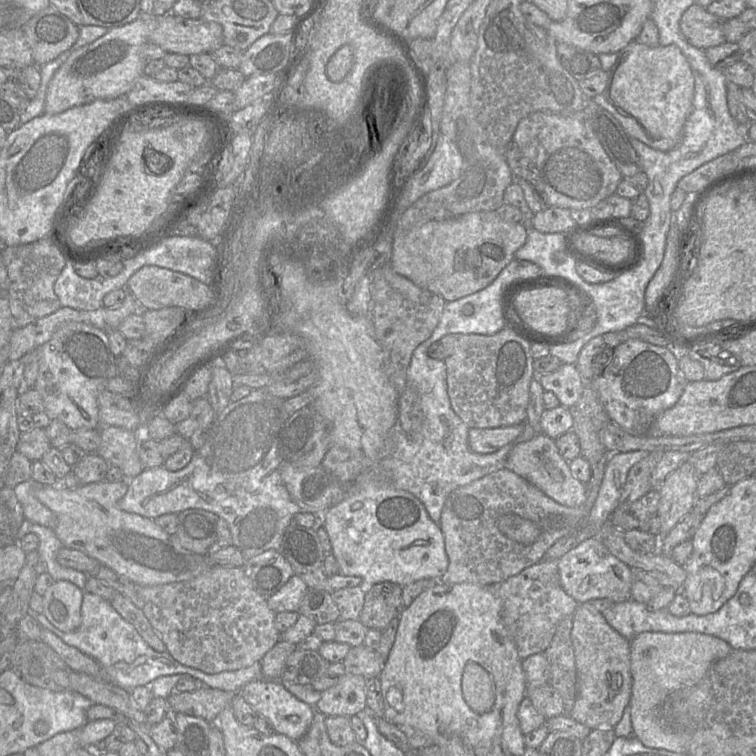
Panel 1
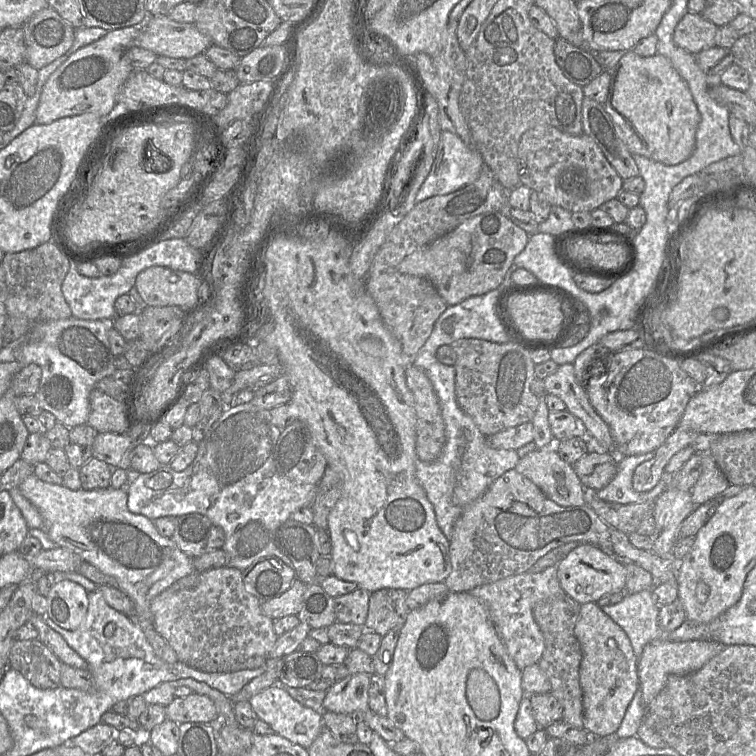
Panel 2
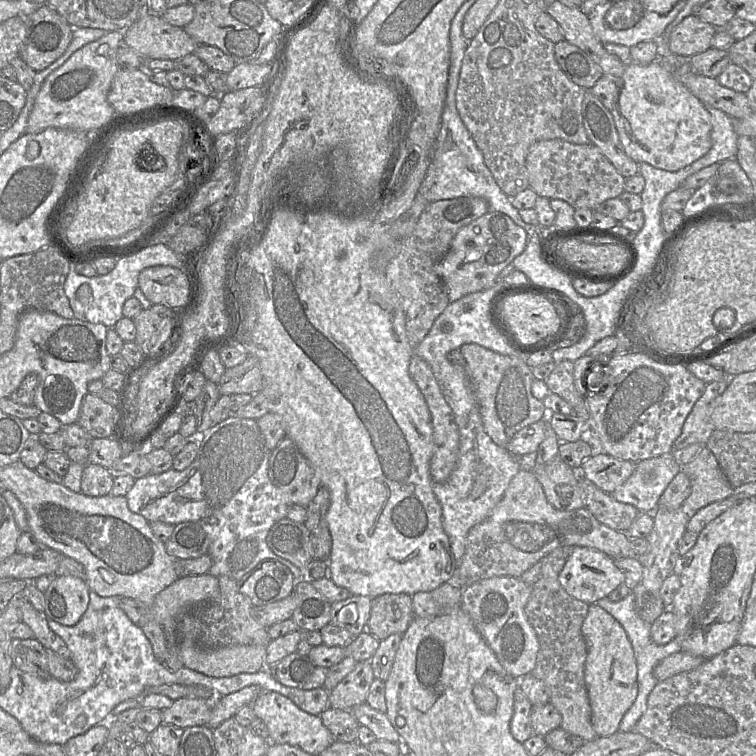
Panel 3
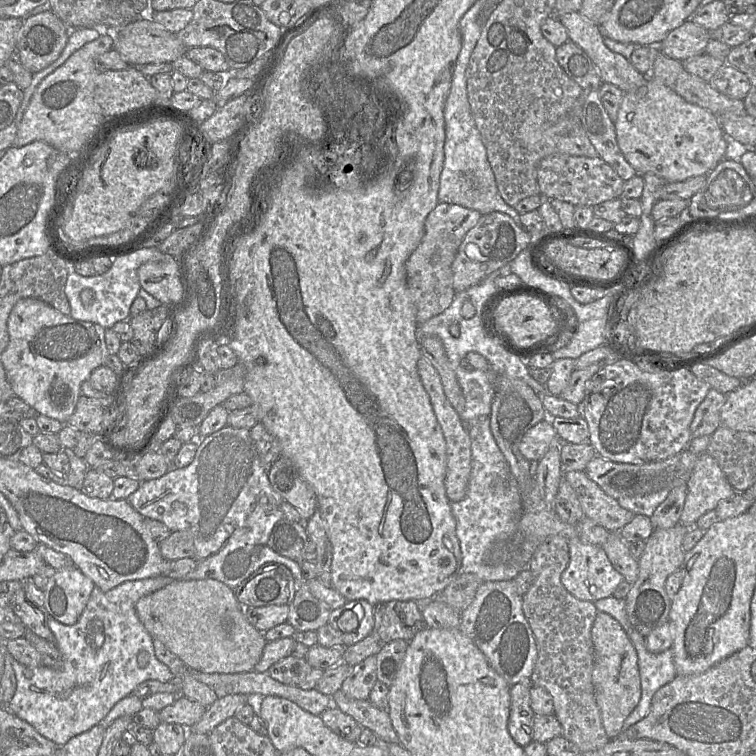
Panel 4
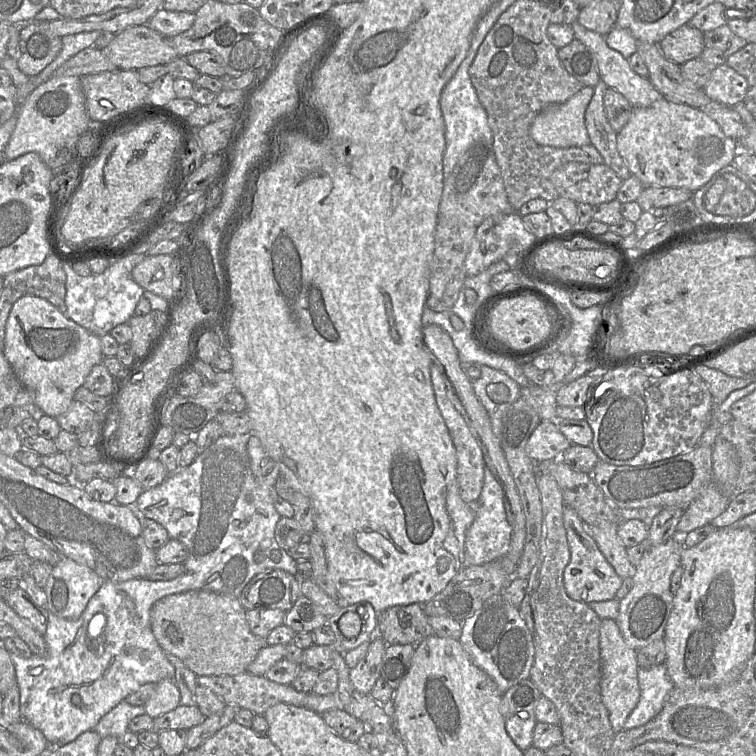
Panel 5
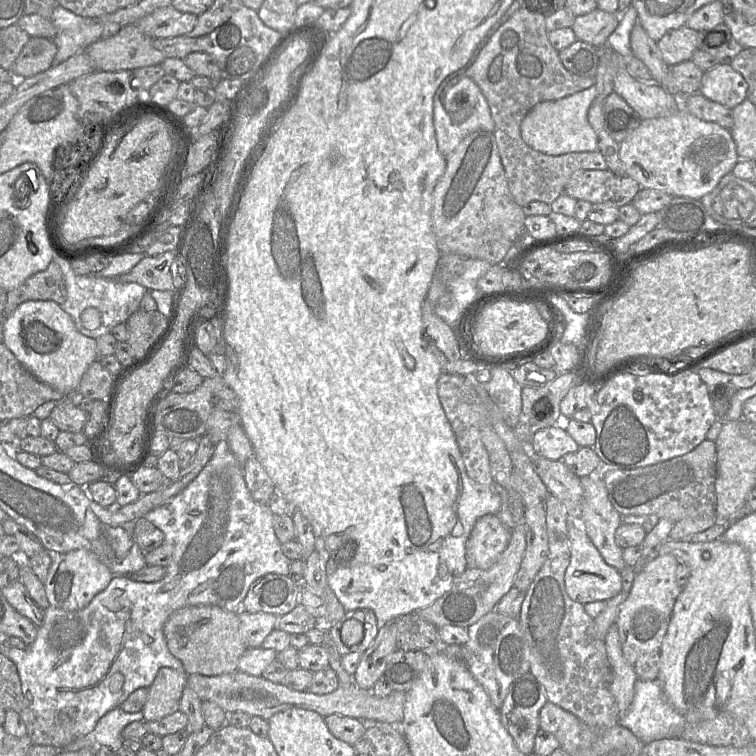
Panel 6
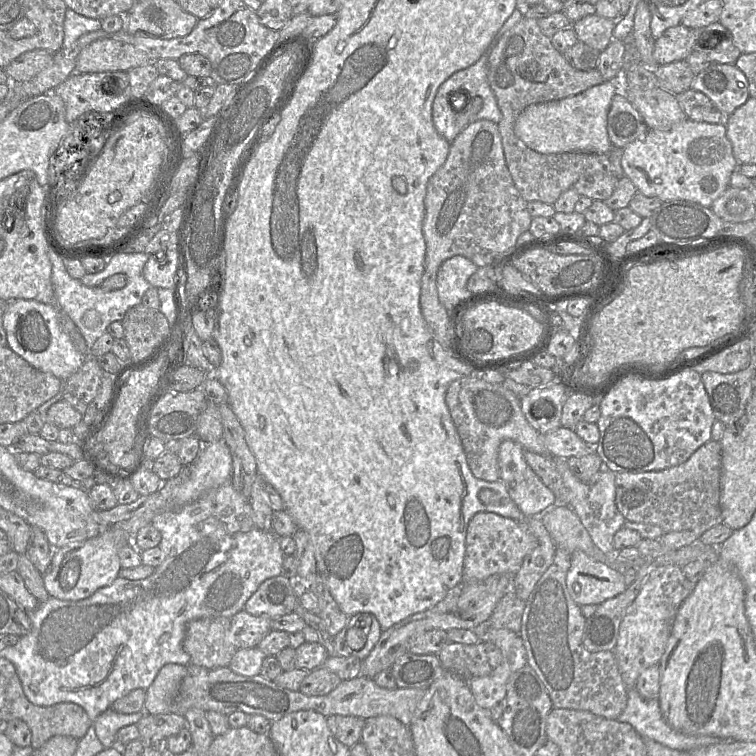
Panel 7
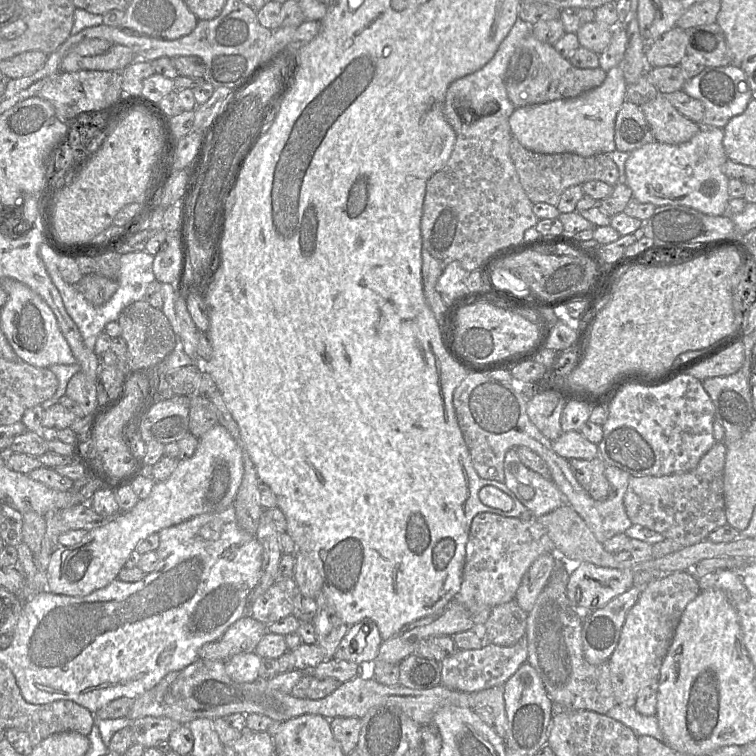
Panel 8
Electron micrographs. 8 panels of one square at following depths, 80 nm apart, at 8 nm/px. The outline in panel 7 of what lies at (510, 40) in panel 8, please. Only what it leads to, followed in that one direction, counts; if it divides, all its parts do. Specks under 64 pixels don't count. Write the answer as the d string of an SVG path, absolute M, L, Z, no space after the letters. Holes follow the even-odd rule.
M488 54L482 55L473 65L453 73L438 88L432 105L432 120L438 133L450 143L469 124L478 120L490 120L496 124L501 121L502 114L497 105L496 97L488 81ZM481 97L482 108L473 115L473 120L460 127L455 123L455 111L463 109L471 98Z

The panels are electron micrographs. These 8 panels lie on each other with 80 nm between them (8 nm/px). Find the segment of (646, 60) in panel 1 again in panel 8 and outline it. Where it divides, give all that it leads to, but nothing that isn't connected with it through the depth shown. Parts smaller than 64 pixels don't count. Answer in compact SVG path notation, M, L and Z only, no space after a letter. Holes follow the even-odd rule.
M701 126L701 130L687 142L666 144L653 141L633 150L625 163L626 184L632 190L632 197L657 207L683 205L708 215L724 215L730 195L729 178L723 172L728 159L723 138L723 128Z

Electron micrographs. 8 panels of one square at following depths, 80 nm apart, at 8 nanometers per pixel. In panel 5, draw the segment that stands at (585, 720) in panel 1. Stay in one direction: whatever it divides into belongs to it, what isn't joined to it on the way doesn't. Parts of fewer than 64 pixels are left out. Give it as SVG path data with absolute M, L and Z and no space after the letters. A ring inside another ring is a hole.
M606 618L600 623L600 656L601 656L601 697L609 712L609 720L615 733L624 729L624 722L636 707L640 698L640 687L638 683L637 650L629 647L624 640L616 620Z

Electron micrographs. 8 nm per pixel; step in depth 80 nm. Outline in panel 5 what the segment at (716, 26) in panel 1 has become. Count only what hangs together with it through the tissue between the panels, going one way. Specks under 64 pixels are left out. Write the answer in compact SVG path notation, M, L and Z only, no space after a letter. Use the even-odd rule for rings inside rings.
M689 23L666 35L658 44L664 57L678 65L699 58L704 45L704 34Z

